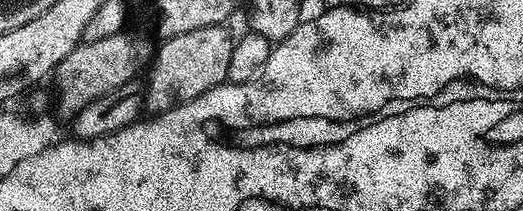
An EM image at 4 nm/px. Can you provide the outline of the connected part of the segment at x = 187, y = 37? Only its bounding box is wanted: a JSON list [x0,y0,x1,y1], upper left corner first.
[144,26,235,116]

